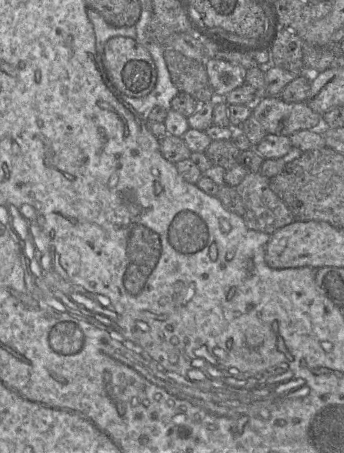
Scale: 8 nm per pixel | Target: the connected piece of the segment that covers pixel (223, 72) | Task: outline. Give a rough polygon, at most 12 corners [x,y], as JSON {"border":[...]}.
{"border":[[221,59],[204,64],[217,99],[245,84],[247,70]]}

